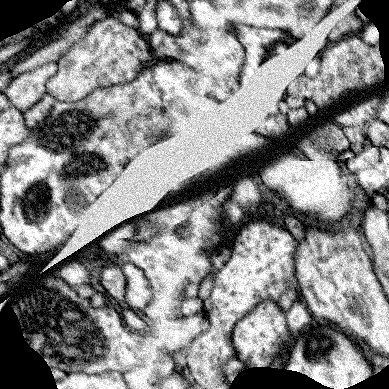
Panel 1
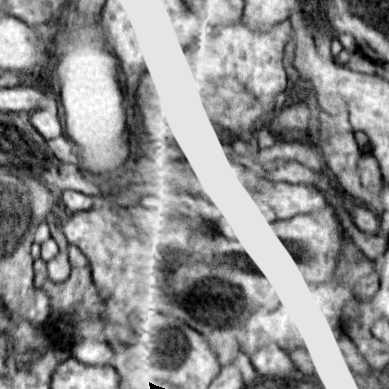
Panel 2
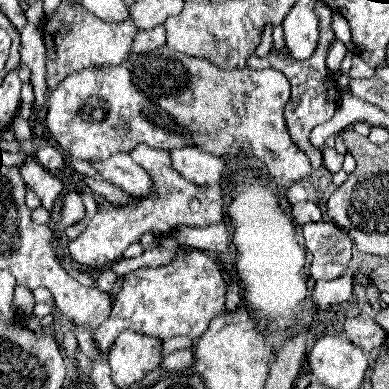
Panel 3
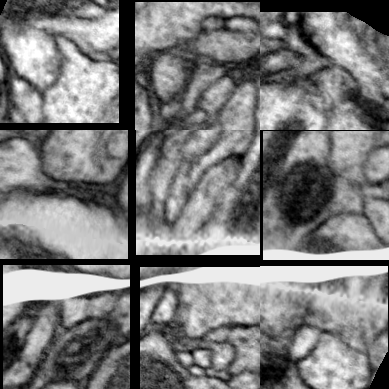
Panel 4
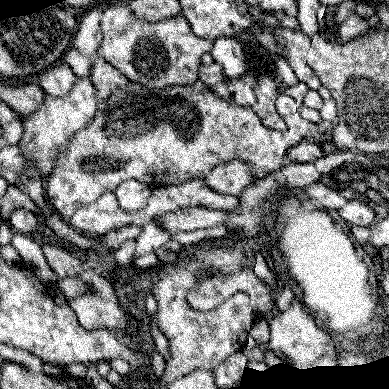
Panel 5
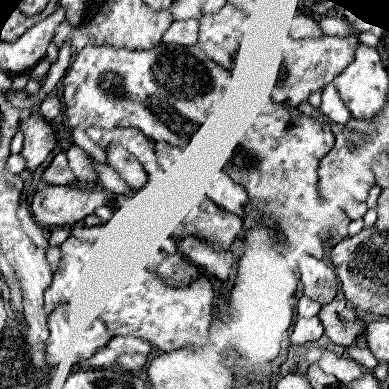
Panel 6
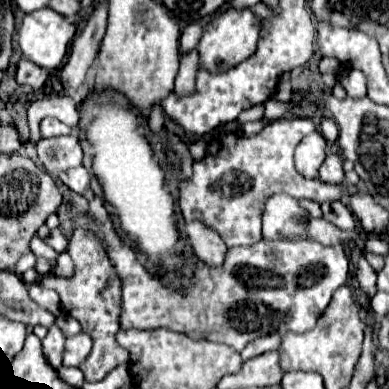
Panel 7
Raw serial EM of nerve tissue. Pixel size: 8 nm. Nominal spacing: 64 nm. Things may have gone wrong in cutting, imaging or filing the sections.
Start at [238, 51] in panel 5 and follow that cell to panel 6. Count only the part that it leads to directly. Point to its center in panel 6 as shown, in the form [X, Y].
[333, 108]

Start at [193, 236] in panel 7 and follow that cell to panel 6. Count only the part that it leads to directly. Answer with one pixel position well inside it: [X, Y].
[230, 196]

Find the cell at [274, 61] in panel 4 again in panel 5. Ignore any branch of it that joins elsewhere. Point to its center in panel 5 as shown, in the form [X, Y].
[23, 220]

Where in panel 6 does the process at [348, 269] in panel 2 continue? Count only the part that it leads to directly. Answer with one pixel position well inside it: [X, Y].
[121, 19]

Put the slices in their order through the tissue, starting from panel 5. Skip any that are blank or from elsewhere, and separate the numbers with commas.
5, 2, 4, 6, 3, 1, 7

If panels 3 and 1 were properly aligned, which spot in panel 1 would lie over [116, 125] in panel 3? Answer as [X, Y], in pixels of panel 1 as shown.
[69, 199]

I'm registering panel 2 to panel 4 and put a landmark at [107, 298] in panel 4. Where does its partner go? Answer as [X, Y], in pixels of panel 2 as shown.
[65, 150]

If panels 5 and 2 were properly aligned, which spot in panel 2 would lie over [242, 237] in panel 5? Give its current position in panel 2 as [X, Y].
[144, 164]

